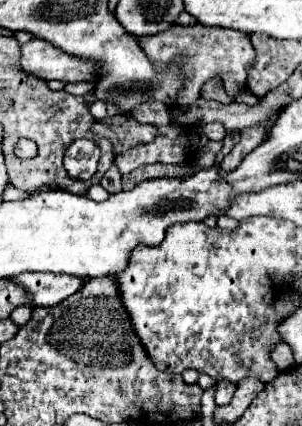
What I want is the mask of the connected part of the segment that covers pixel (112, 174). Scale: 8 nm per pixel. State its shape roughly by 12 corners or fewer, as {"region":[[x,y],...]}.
{"region":[[115,162],[101,180],[109,194],[123,190],[121,172]]}

